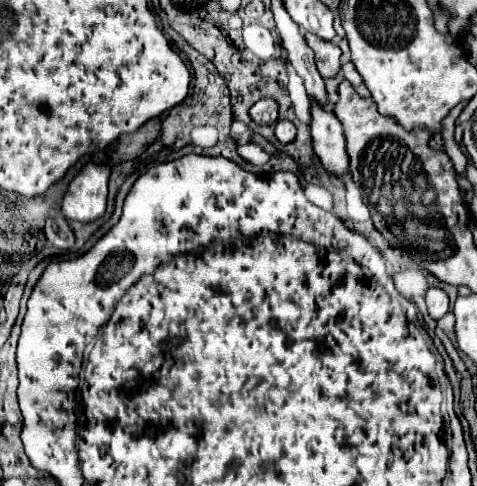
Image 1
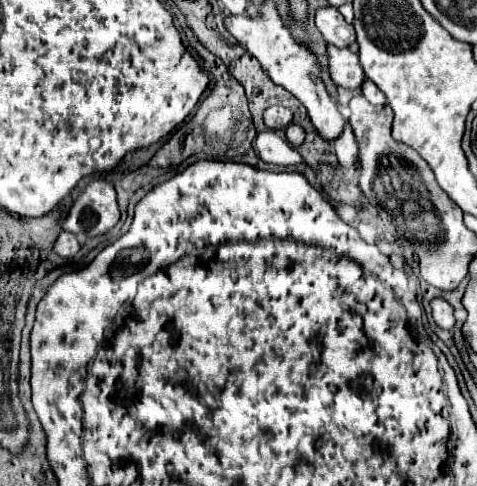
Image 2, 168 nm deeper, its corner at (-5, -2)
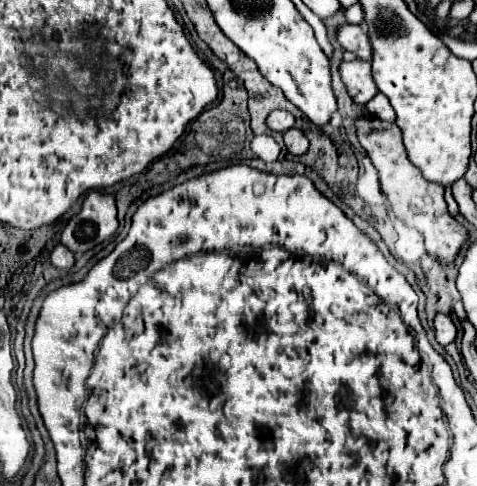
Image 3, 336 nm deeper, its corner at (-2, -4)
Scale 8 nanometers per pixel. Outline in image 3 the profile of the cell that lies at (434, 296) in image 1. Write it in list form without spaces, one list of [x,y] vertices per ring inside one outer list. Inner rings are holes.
[[[448,314],[434,316],[434,330],[436,330],[436,342],[440,346],[446,346],[446,344],[454,342],[454,338],[456,338],[456,326]]]

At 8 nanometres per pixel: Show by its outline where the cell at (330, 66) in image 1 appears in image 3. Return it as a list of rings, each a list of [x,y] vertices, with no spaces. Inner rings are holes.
[[[352,60],[352,62],[340,62],[340,78],[346,86],[346,92],[350,98],[358,104],[366,104],[374,94],[378,92],[372,74],[370,74],[370,62],[366,60]]]

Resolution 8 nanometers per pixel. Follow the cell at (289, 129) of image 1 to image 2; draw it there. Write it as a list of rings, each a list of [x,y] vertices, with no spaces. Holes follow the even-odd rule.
[[[289,124],[287,130],[285,130],[285,134],[287,134],[287,140],[293,146],[301,146],[303,140],[305,140],[305,130],[301,126],[297,126],[297,124]]]

